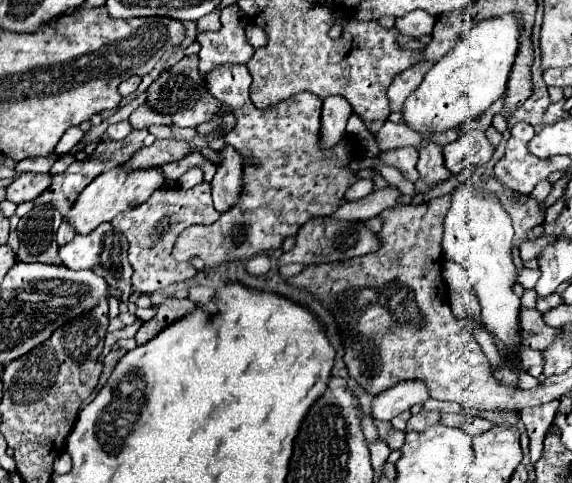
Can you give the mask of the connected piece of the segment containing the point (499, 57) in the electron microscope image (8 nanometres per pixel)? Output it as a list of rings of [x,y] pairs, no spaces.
[[[500,16],[498,20],[482,20],[440,60],[422,84],[406,98],[402,120],[418,134],[440,134],[464,122],[478,120],[484,110],[506,94],[506,80],[516,58],[520,34],[520,16]]]

